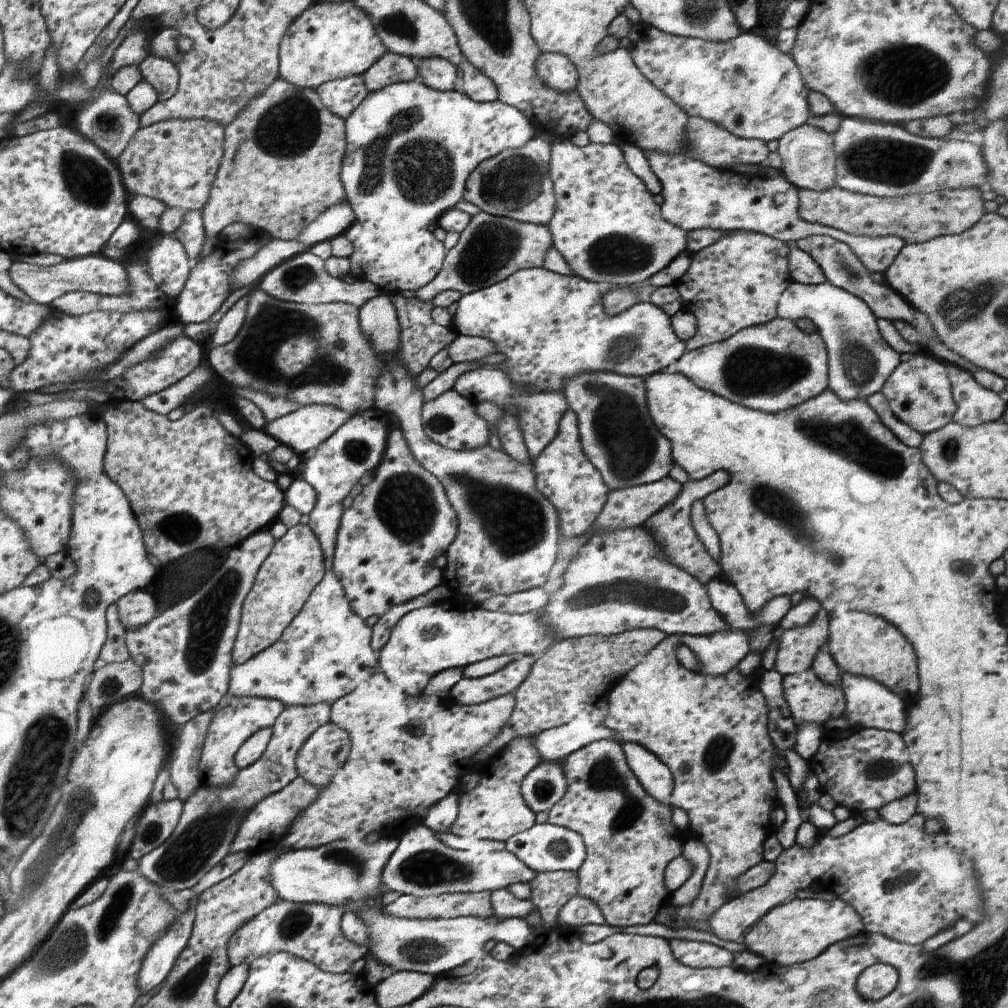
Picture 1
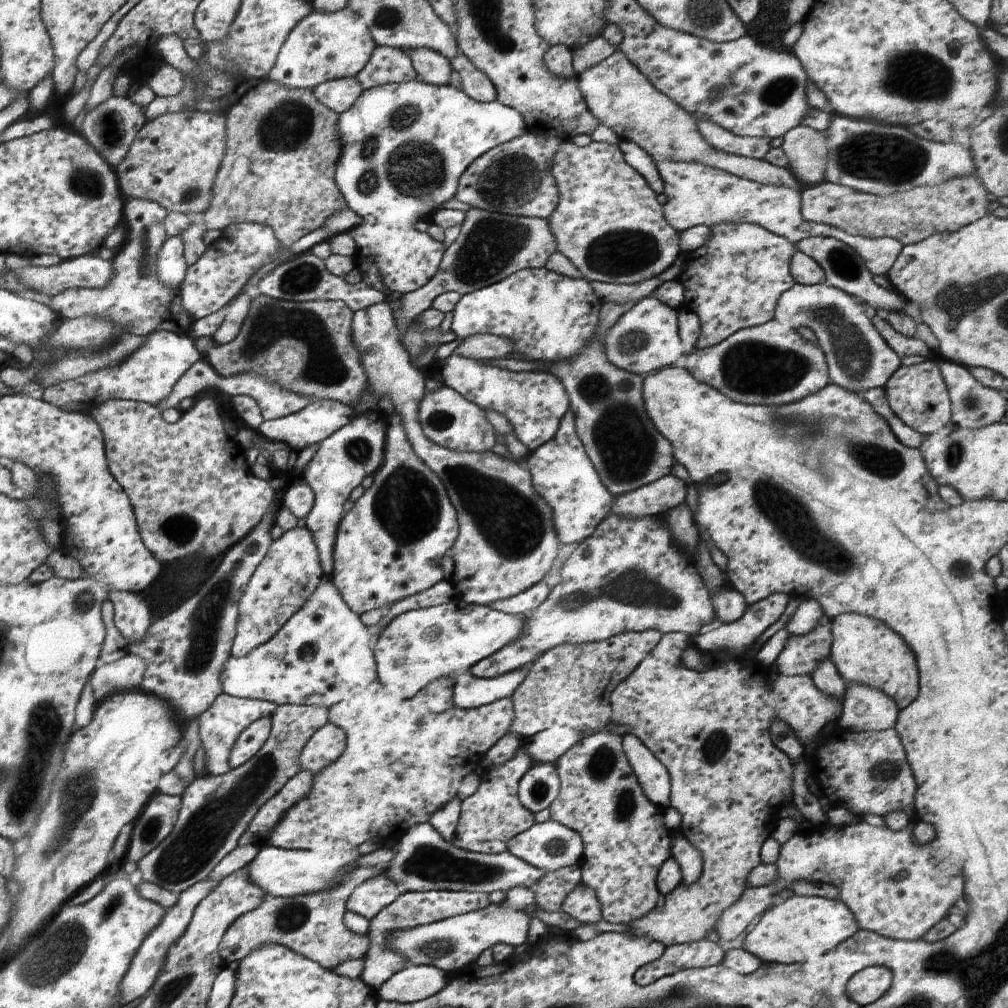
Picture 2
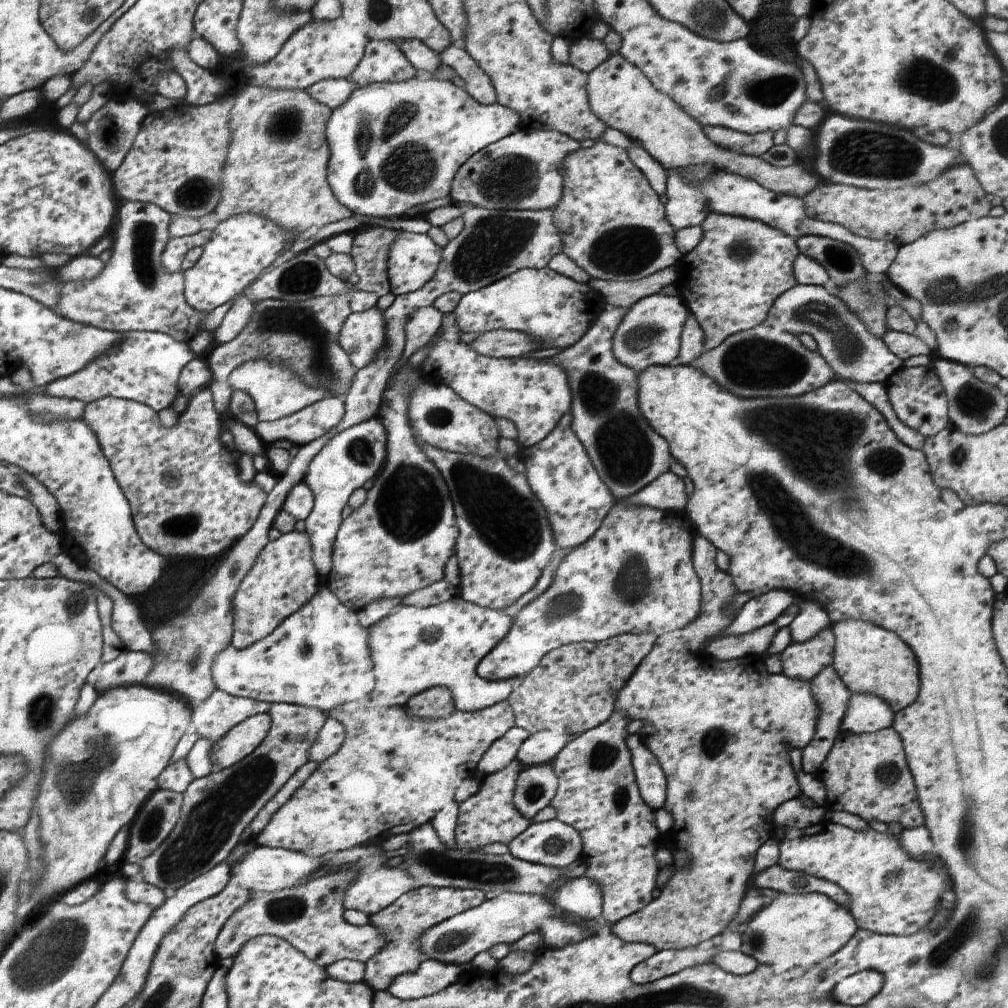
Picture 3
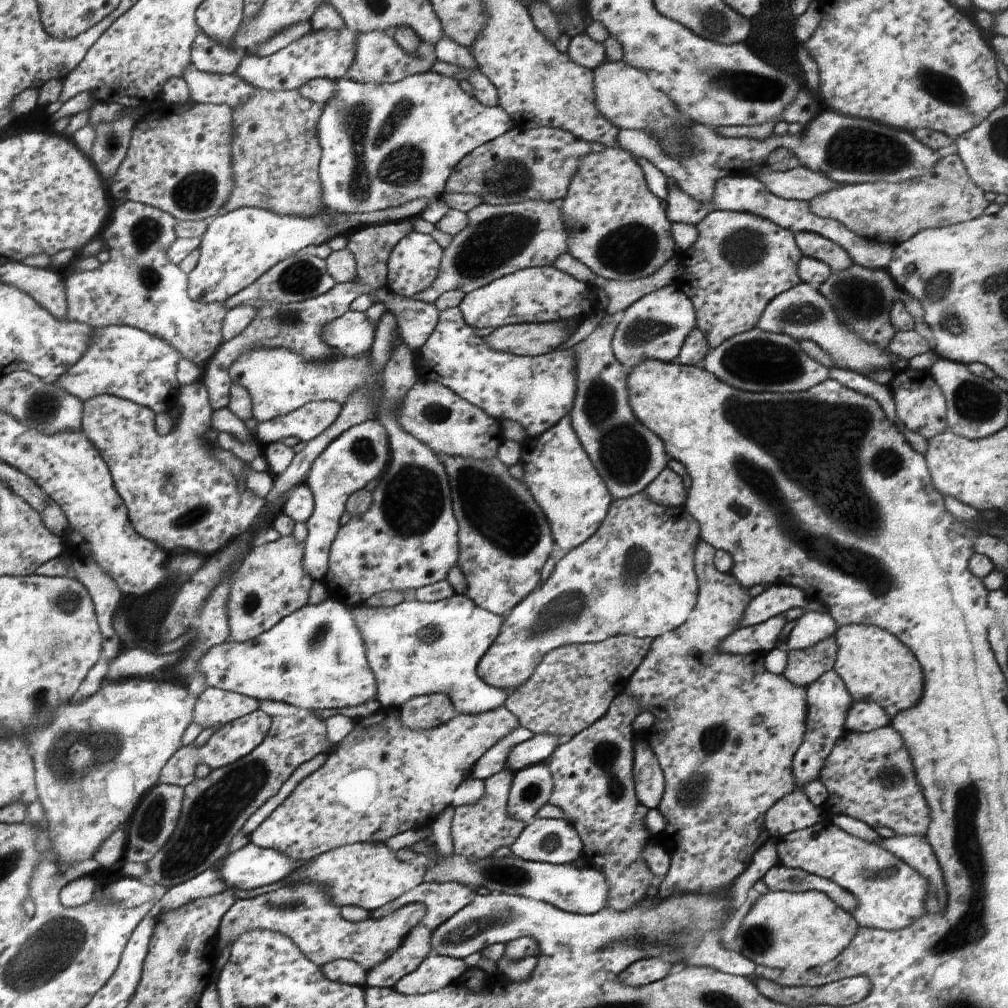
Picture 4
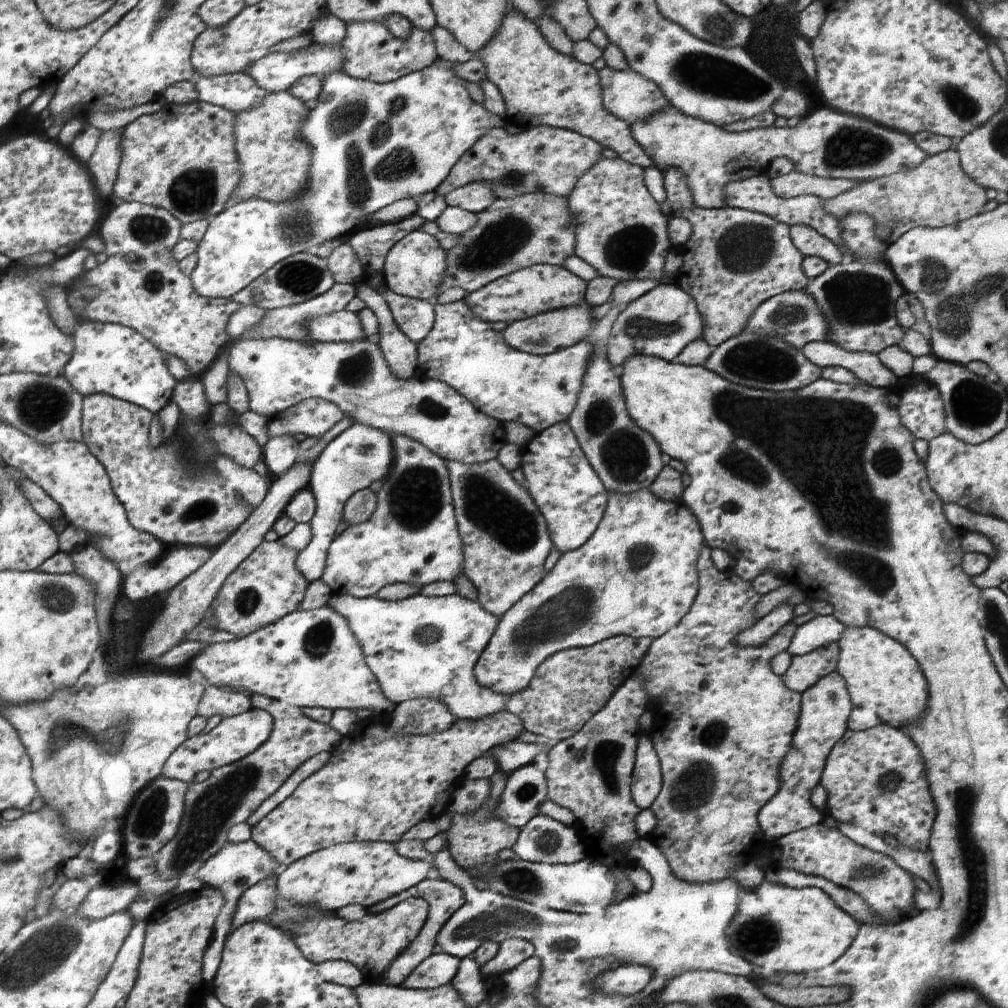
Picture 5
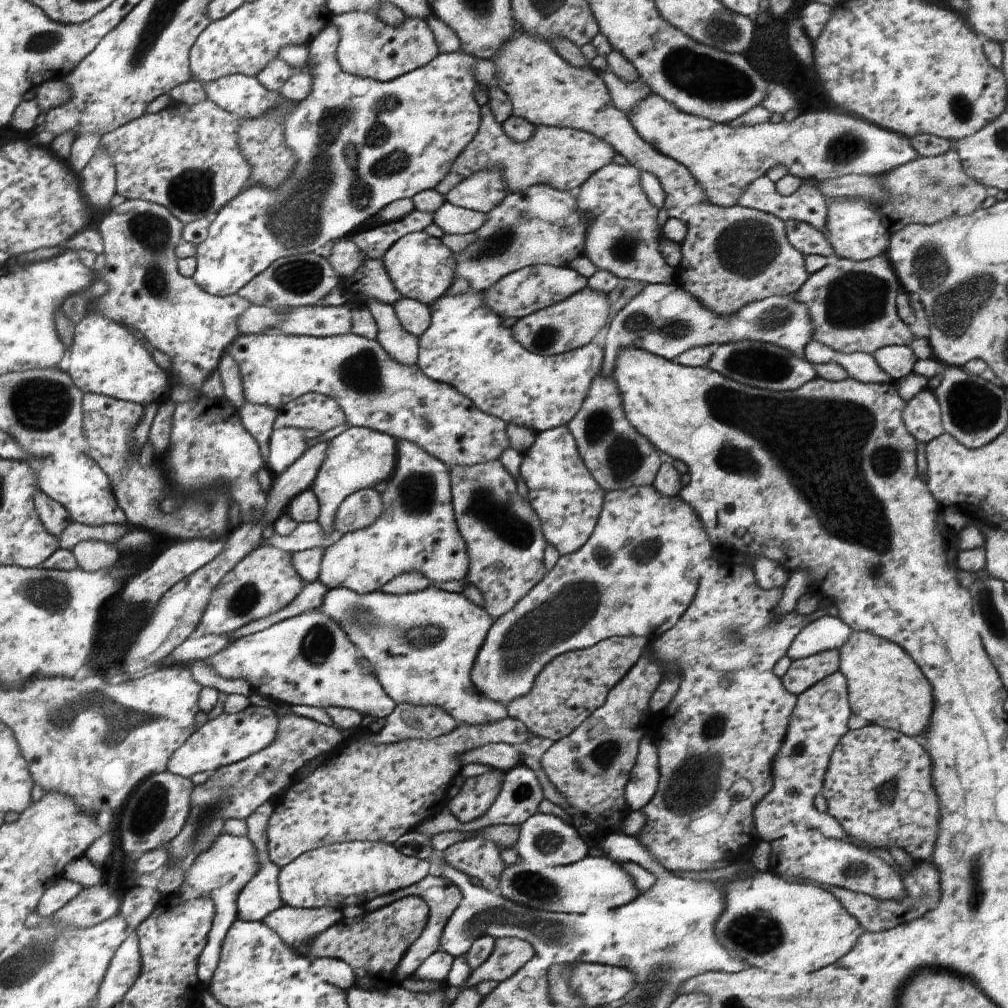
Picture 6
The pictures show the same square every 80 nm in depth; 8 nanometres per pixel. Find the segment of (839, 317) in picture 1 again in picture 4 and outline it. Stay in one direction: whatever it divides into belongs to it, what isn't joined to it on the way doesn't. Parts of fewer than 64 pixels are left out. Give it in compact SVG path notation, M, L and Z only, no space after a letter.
M800 283L787 291L776 295L762 311L756 327L770 333L784 333L794 340L812 341L826 351L833 358L833 366L844 367L845 370L868 373L876 369L893 369L890 354L876 345L867 344L856 333L852 333L843 325L842 318L838 318L833 305L828 302L816 286Z

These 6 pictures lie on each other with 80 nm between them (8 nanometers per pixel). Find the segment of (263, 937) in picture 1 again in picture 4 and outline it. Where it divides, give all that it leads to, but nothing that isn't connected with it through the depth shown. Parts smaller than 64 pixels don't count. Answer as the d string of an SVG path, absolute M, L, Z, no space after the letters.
M312 885L276 886L253 895L239 895L238 900L222 917L216 945L217 953L225 956L233 940L251 928L273 930L285 934L304 953L304 956L319 967L336 959L357 962L368 972L384 962L404 942L405 936L421 923L425 906L410 903L395 910L391 915L375 919L368 917L359 923L343 919L339 908L327 896L324 887Z

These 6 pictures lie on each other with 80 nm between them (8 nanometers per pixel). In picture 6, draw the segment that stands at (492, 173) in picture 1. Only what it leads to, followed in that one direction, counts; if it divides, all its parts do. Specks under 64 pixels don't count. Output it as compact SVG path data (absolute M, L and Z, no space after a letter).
M485 107L482 111L482 122L478 134L456 158L448 175L434 190L446 196L452 188L456 187L456 184L475 175L476 172L484 172L488 168L500 168L509 193L520 192L536 184L548 184L556 190L576 192L588 180L588 176L592 176L596 170L600 170L606 164L610 164L614 155L615 152L604 140L592 134L588 135L588 132L568 127L537 125L534 134L528 140L524 142L510 140L502 126L494 119L491 110Z

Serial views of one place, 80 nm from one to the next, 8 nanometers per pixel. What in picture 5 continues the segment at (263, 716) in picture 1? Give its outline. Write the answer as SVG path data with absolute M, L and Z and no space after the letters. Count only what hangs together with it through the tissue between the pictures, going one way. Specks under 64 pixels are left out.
M210 685L206 686L206 690L198 708L200 716L210 718L215 714L222 717L236 716L250 711L253 706L251 697L244 693L234 693Z

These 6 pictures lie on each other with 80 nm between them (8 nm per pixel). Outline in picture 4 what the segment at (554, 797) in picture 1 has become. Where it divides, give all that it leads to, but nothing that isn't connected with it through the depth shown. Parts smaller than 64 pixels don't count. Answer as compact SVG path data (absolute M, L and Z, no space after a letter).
M544 763L533 764L515 772L509 787L507 813L525 826L530 824L536 812L549 802L554 788L549 768Z

